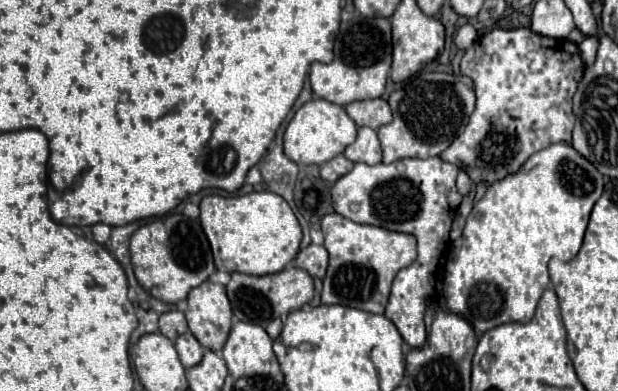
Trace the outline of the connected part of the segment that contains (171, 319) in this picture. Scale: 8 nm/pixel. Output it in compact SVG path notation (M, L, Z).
M168 311L160 317L160 333L164 337L168 337L170 341L176 341L180 335L184 335L188 331L188 325L186 325L186 319L184 319L184 313L180 311Z

